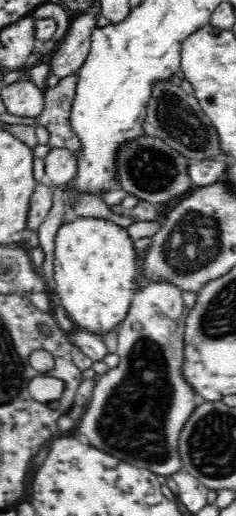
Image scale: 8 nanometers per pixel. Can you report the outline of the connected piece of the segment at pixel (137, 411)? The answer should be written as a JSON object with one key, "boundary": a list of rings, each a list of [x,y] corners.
{"boundary":[[[141,283],[140,290],[133,296],[128,314],[118,325],[118,348],[120,363],[97,382],[93,395],[85,405],[85,413],[81,415],[79,431],[87,437],[93,447],[117,457],[125,463],[138,468],[147,469],[157,475],[172,476],[182,469],[179,456],[179,440],[185,425],[194,415],[197,393],[186,381],[185,366],[185,323],[183,315],[185,305],[181,299],[181,291],[168,283]]]}

